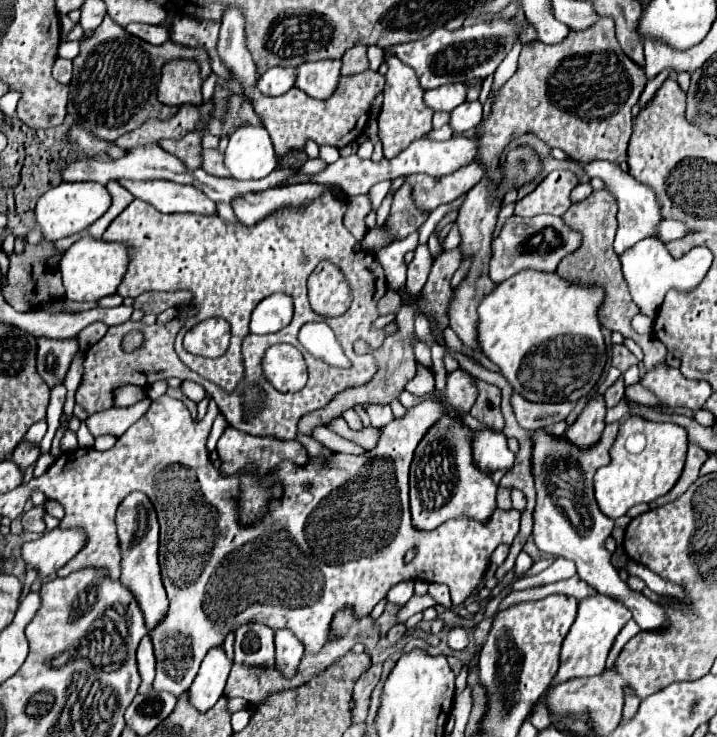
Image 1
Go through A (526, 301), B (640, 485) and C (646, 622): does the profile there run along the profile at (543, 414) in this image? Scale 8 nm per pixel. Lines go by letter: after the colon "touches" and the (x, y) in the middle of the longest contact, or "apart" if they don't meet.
A: touches (541, 402)
B: apart
C: touches (540, 428)

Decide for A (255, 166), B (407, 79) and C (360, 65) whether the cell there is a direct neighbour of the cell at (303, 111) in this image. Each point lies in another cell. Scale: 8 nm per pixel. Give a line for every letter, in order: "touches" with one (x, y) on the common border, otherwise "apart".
A: touches (272, 141)
B: touches (385, 84)
C: touches (355, 74)

